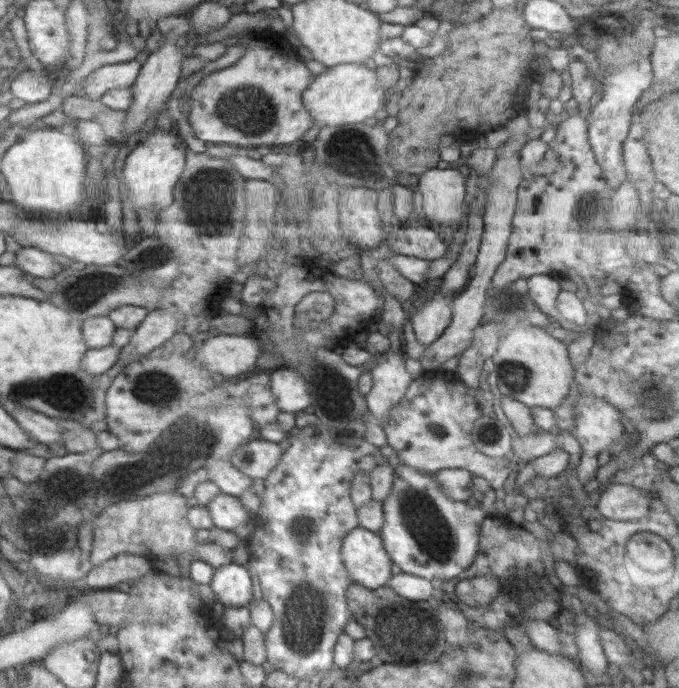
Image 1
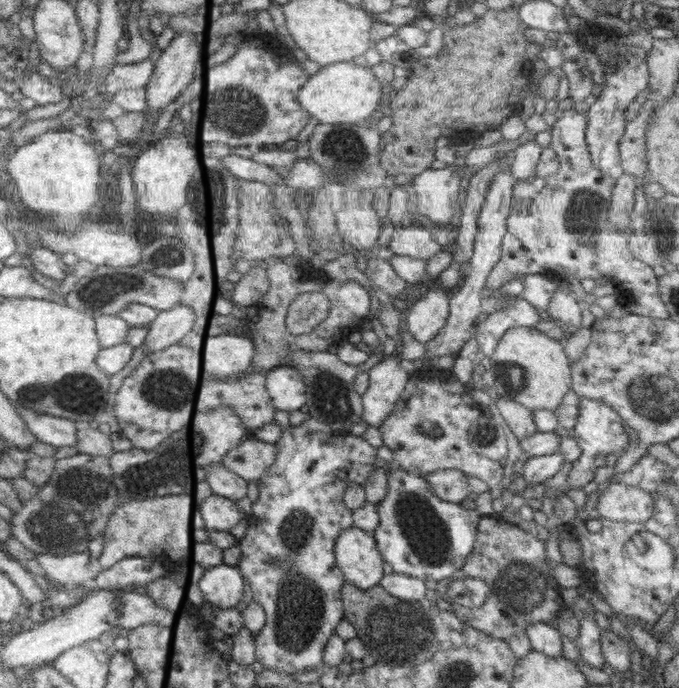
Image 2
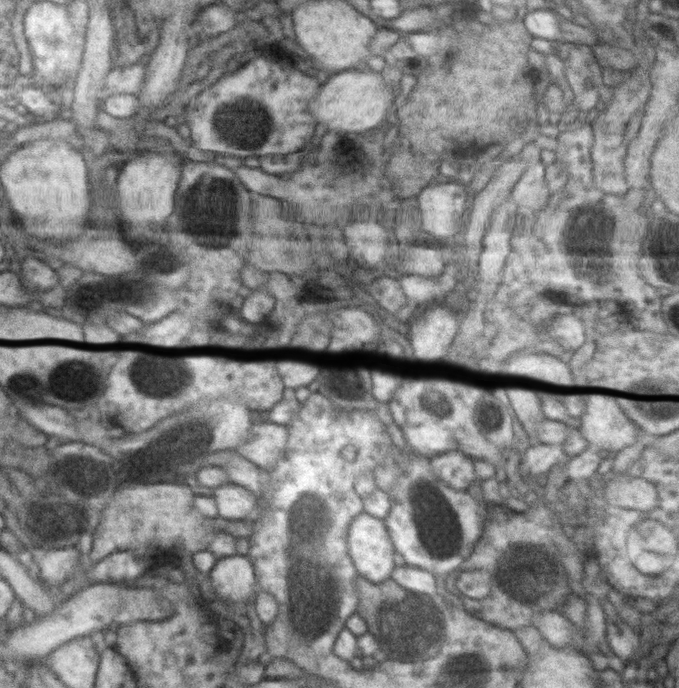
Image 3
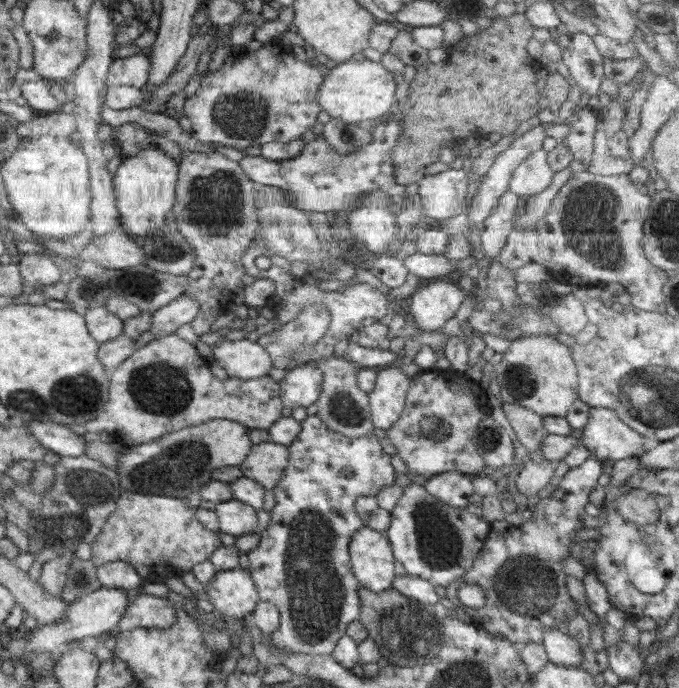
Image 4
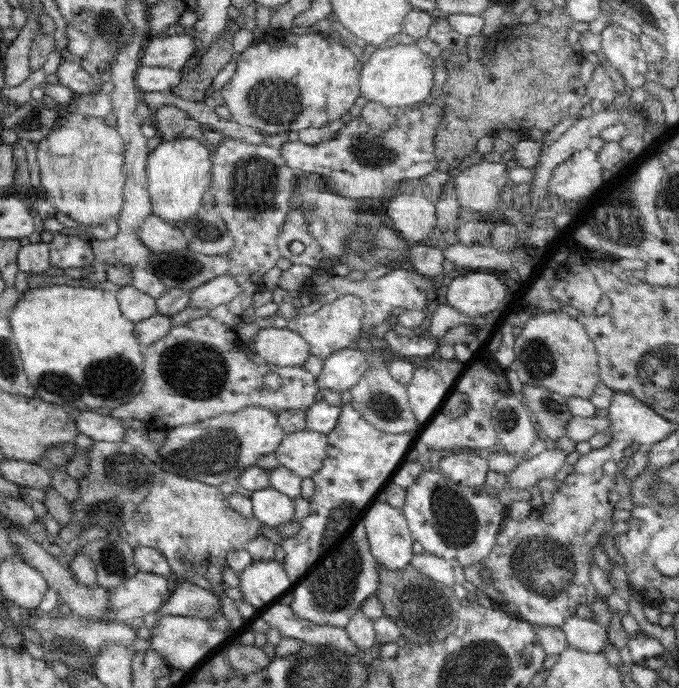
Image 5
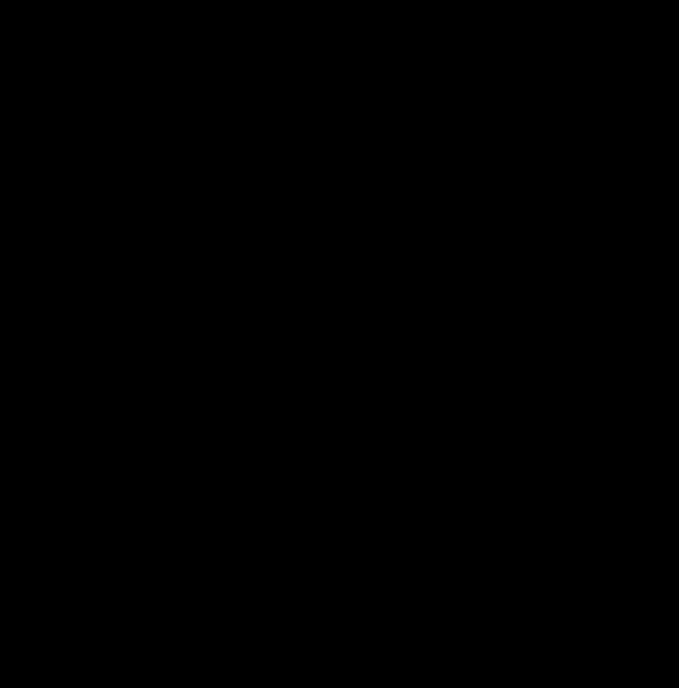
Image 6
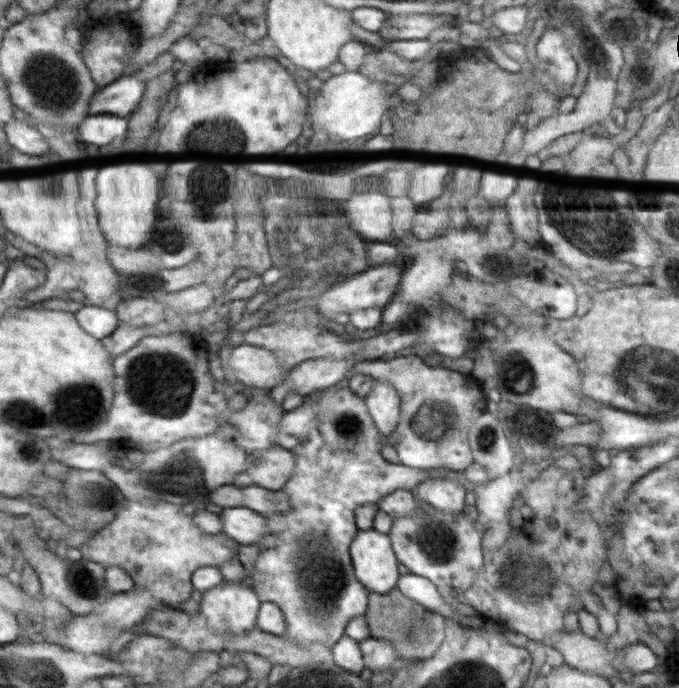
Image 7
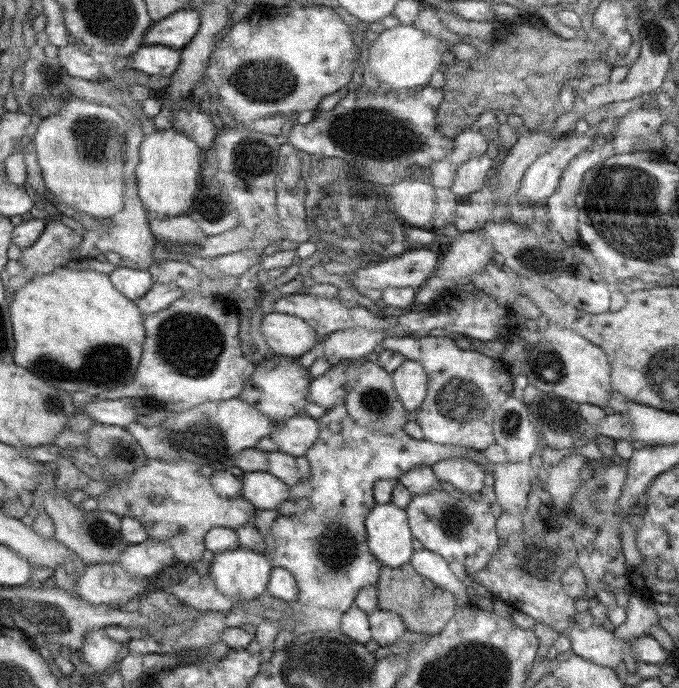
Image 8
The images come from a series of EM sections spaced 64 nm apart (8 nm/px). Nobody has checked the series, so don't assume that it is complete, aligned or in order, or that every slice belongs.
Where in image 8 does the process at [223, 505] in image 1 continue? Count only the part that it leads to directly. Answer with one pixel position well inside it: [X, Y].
[265, 491]

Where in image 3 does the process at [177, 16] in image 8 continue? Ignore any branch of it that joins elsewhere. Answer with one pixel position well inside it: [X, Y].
[127, 80]

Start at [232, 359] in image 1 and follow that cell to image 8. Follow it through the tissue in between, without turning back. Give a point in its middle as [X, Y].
[286, 336]

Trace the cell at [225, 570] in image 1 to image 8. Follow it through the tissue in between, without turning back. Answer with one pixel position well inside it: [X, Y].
[237, 574]

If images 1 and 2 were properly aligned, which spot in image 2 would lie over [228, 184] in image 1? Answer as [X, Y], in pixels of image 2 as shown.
[217, 184]

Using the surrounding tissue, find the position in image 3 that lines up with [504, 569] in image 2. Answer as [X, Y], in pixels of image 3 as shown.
[510, 556]

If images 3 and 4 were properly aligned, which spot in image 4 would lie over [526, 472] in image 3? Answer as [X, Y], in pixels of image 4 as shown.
[525, 486]

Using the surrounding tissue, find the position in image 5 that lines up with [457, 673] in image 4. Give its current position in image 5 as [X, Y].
[473, 653]

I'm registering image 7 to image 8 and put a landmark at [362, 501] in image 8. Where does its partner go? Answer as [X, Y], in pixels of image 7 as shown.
[345, 530]

